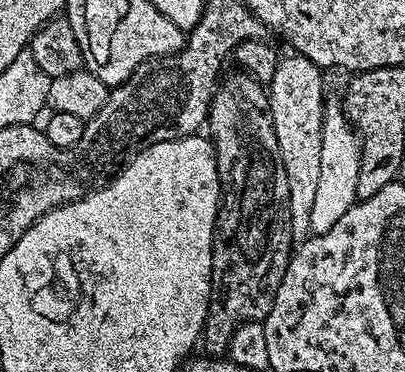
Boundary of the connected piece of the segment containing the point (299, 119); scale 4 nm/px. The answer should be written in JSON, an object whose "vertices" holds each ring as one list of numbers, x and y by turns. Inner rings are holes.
{"vertices":[[289,53,289,58,281,57,276,64,276,71,272,77,268,91,268,111,272,113,274,132,278,140,278,152,282,160,282,168,286,172,286,184,290,188,288,211,290,212,290,228,292,241,299,244,309,237,310,212,314,209,314,196,318,192,318,171,322,164,322,120,324,119,324,74,325,71,315,66,309,58,301,54]]}

